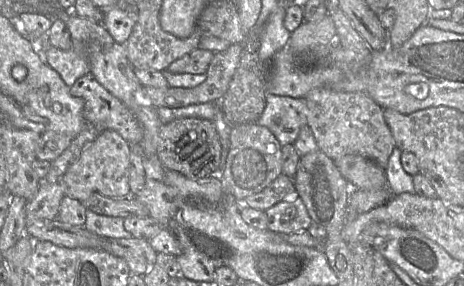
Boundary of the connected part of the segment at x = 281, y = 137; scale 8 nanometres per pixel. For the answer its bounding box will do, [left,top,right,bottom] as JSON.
[256,93,307,146]

